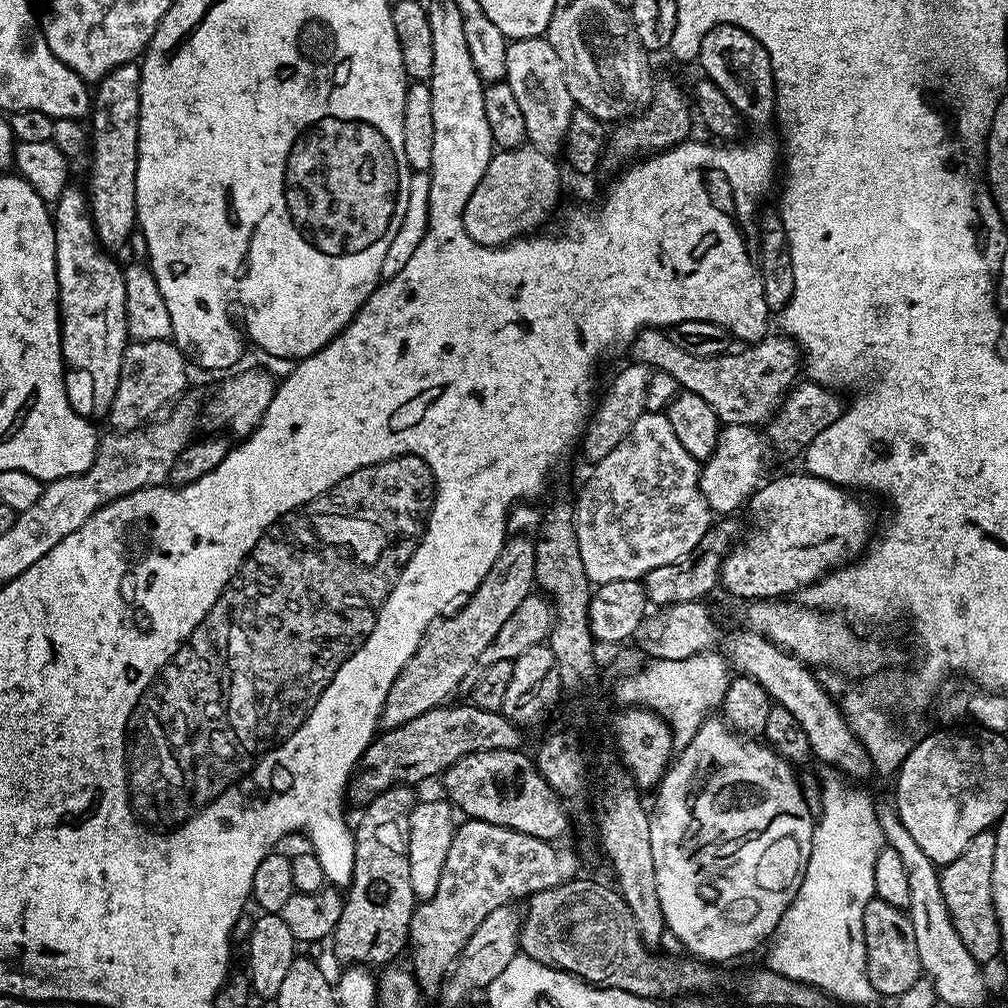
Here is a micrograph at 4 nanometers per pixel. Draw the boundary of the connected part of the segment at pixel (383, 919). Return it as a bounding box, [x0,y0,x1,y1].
[330,786,418,966]

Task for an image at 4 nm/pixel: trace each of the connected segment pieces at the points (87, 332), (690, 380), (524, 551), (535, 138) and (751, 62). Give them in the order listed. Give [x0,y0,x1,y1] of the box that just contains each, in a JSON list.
[[54,186,128,418],[631,326,802,426],[379,534,535,729],[504,36,576,155],[698,24,774,120]]

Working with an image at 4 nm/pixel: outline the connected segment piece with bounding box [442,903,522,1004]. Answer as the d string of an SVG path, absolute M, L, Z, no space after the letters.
M515 903L498 906L491 914L486 914L482 926L470 934L470 942L462 950L456 963L442 989L442 1000L448 1004L460 1004L471 992L487 990L490 982L506 970L510 960L518 955L518 933L522 923L522 912Z

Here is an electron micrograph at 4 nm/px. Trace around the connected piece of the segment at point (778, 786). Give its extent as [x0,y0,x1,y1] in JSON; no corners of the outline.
[650,719,814,962]

